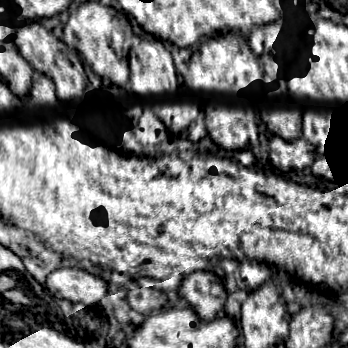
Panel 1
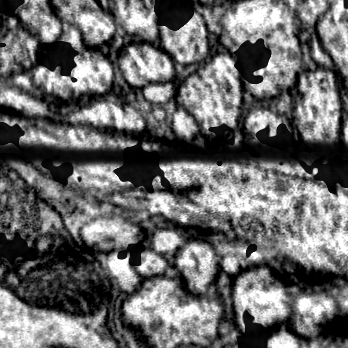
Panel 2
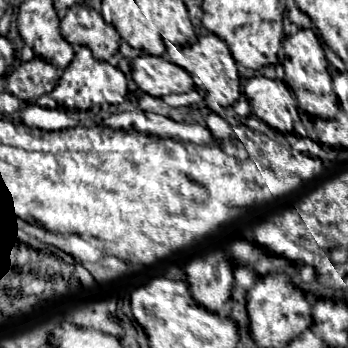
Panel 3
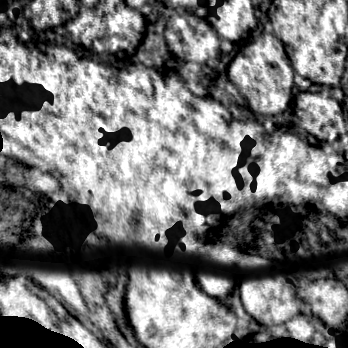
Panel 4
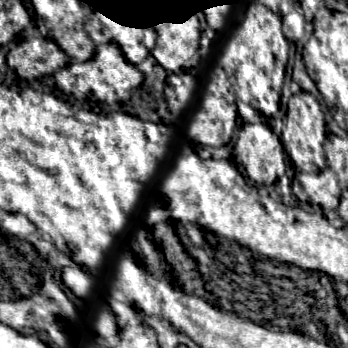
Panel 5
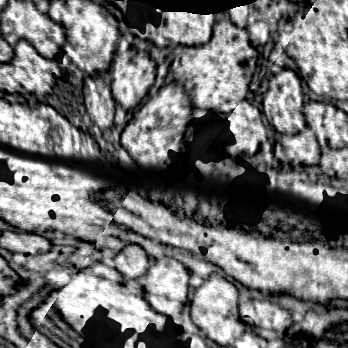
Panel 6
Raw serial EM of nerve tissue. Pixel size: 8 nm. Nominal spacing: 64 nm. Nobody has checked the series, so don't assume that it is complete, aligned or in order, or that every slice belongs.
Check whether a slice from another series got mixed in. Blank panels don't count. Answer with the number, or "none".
none

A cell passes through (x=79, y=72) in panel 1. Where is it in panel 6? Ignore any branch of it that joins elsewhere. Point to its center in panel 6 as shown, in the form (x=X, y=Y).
(x=20, y=22)

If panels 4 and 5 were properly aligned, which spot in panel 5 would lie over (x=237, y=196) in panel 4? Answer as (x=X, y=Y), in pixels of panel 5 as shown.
(x=170, y=209)

